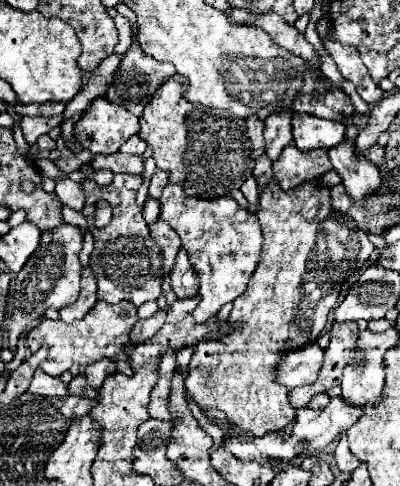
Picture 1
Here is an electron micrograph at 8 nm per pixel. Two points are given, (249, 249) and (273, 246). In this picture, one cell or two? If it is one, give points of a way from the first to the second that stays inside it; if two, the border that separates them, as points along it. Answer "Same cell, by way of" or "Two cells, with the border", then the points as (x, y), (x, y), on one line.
Two cells, with the border (234, 302), (240, 295), (246, 292), (248, 283), (260, 262), (263, 231), (256, 214)

